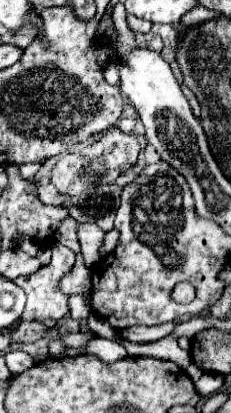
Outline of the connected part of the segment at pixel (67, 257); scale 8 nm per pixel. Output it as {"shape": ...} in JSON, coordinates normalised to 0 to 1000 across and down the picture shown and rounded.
{"shape":[[[277,593],[225,600],[225,637],[173,646],[156,661],[78,671],[69,685],[113,705],[113,748],[78,782],[95,777],[199,777],[268,772],[294,758],[294,724],[251,705],[251,680],[320,644],[325,613]]]}

